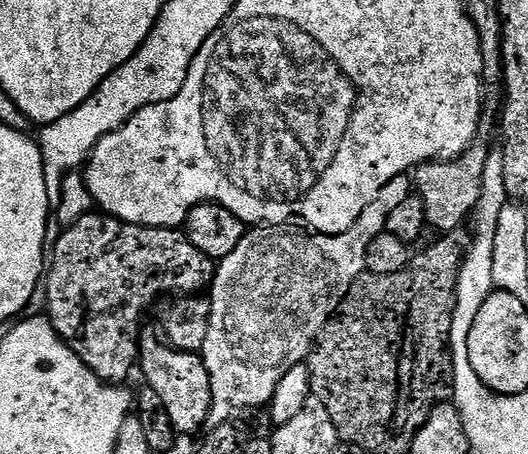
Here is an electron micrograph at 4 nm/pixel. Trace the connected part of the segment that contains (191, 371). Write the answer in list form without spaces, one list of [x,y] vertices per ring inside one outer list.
[[[148,325],[140,332],[138,371],[144,374],[143,382],[150,389],[154,389],[158,397],[162,397],[162,405],[166,405],[166,413],[170,421],[174,421],[177,436],[184,437],[194,434],[195,431],[205,430],[208,414],[212,408],[212,390],[210,373],[199,354],[179,351],[177,347],[162,338],[157,328],[155,331],[151,325]]]

